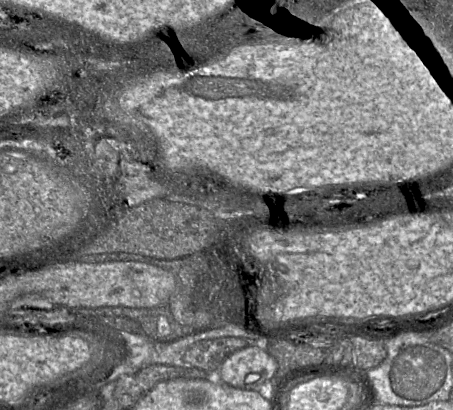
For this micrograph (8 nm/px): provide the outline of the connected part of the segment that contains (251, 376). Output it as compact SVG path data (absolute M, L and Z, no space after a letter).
M257 346L233 352L217 368L222 382L244 390L256 390L264 382L275 379L277 370L276 360Z

